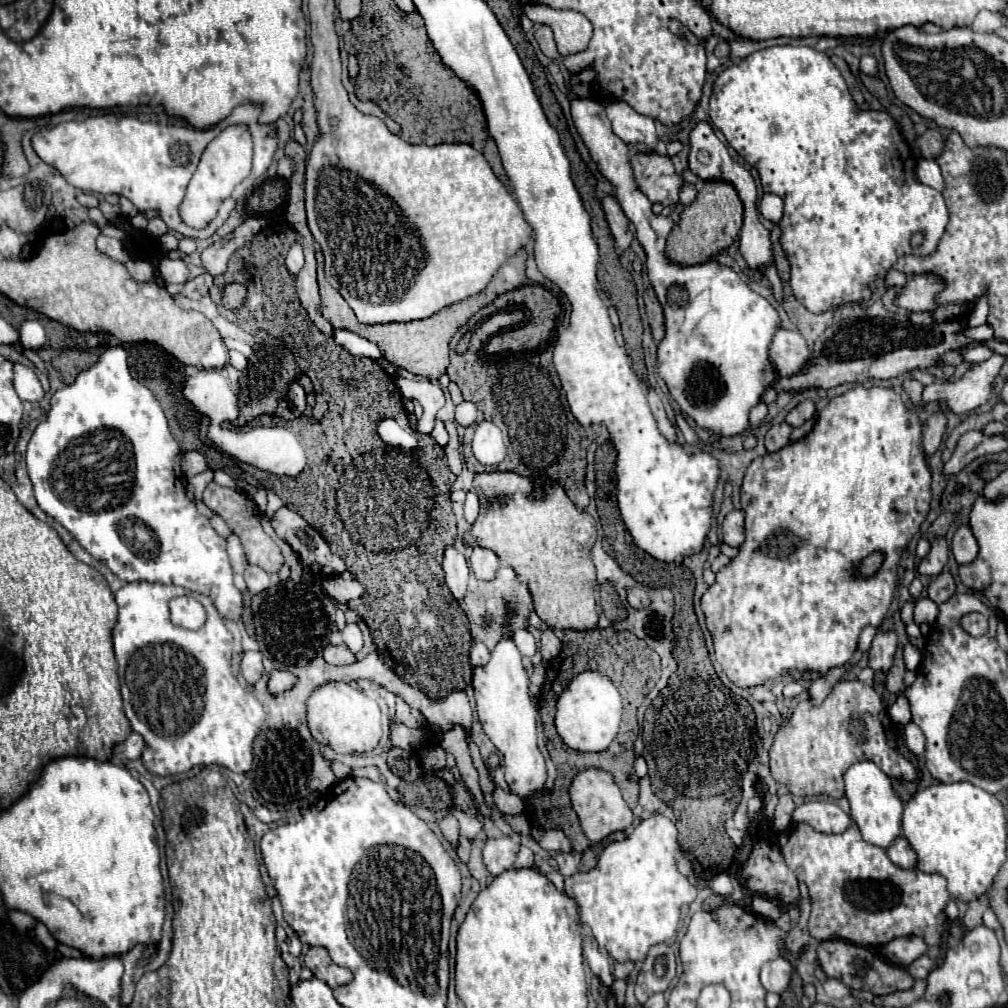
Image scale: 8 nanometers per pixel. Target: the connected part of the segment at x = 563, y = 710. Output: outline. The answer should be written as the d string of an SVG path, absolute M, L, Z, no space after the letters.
M581 672L573 682L567 686L567 690L557 700L557 714L555 714L555 726L563 742L581 752L601 752L605 750L621 724L621 698L613 682L599 674L599 672Z

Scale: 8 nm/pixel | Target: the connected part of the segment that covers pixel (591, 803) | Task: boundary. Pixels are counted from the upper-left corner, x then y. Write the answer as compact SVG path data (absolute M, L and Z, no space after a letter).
M583 770L581 774L577 774L577 778L573 778L569 794L571 794L573 810L577 812L581 826L591 842L601 842L611 832L625 830L627 826L633 824L631 808L625 804L617 784L609 774L605 774L605 770Z

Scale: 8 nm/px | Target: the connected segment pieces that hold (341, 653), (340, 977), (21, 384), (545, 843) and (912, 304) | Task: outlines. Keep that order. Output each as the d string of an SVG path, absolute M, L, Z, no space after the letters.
M327 646L323 656L325 656L325 662L335 664L335 666L345 666L345 664L357 662L355 654L351 654L351 652L347 650L347 646Z
M311 946L305 954L305 966L313 972L315 978L323 980L327 986L337 988L343 984L349 984L353 980L353 974L347 968L337 966L325 948L321 946Z
M15 364L15 390L21 400L39 402L43 398L41 382L37 380L35 372L23 364Z
M533 830L533 838L539 842L541 848L549 852L571 852L571 844L567 844L569 840L561 830Z
M915 274L903 288L897 304L911 312L929 312L937 308L937 294L943 290L945 282L935 274Z

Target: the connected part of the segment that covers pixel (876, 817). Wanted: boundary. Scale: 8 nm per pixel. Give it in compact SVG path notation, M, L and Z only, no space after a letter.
M857 762L845 772L845 796L851 804L851 818L867 842L889 848L901 836L903 802L893 792L891 780L873 762Z

